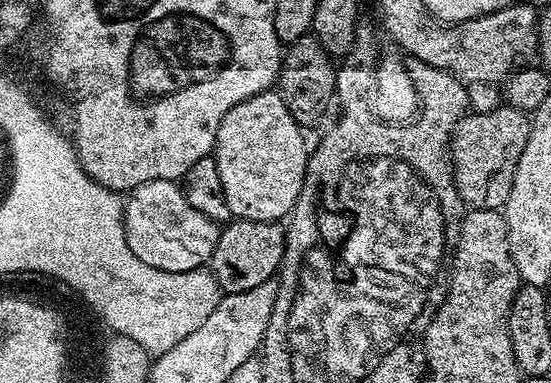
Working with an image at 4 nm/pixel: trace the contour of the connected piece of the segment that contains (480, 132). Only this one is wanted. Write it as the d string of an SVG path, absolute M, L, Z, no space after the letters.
M502 103L498 109L487 113L471 112L461 118L454 128L454 136L450 138L450 159L454 167L454 182L458 194L470 209L497 209L505 206L508 194L512 192L512 179L516 176L516 165L520 163L520 155L524 155L524 147L528 143L531 118L521 109L514 109L508 103Z

